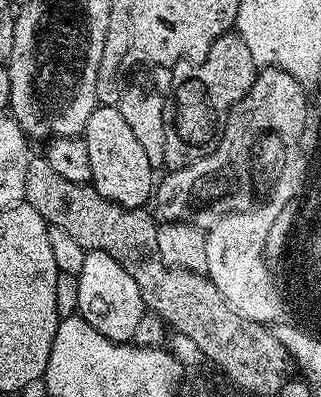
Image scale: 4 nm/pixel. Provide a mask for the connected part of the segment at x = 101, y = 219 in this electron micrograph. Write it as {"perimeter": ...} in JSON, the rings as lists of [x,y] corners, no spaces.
{"perimeter":[[[43,155],[32,156],[28,160],[25,171],[25,201],[45,218],[48,226],[57,225],[64,228],[73,239],[79,241],[88,250],[103,249],[113,255],[123,264],[125,271],[129,271],[129,275],[133,275],[137,287],[143,293],[150,289],[149,283],[155,283],[165,276],[165,268],[160,261],[157,245],[157,221],[156,218],[150,217],[152,214],[146,208],[124,209],[122,205],[101,196],[94,185],[81,181],[70,181],[59,175],[57,171],[53,171],[53,167]]]}

